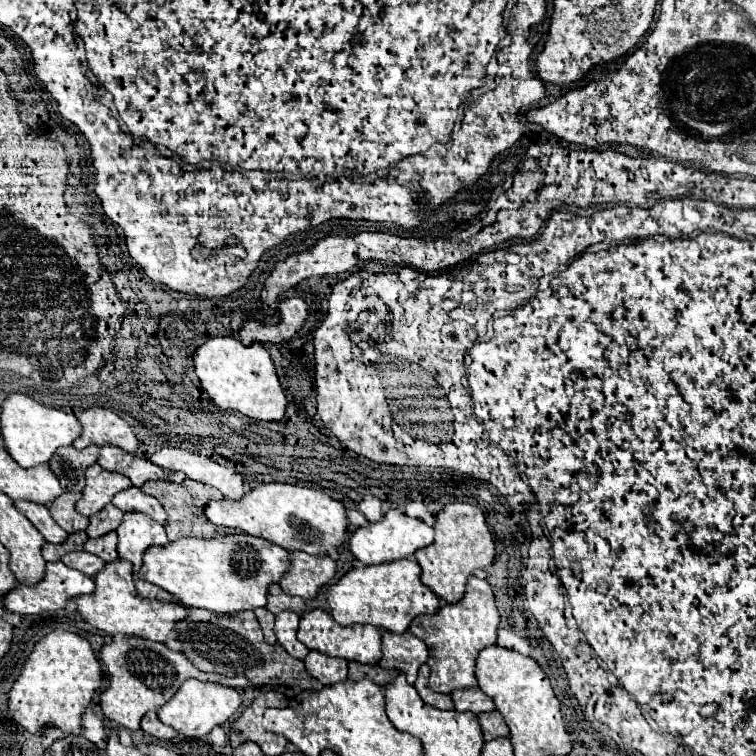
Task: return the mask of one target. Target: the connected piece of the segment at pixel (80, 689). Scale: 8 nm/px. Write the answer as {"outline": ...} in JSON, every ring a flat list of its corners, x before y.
{"outline":[[54,629,46,637,42,637,28,659,24,661,20,677,14,681,8,693,8,713,16,723,20,723,28,733,40,733,44,727,60,727,64,733,80,733,80,715,92,701,92,695,104,687,100,663,90,647,90,643,74,633,64,629]]}

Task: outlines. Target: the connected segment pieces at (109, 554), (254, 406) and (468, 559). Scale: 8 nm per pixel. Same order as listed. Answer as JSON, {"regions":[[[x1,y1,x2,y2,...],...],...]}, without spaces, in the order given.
{"regions":[[[110,531,108,535,102,535,102,537,98,537,98,539,92,539,92,537,90,537,90,539,84,543,84,551,94,553,94,555,102,557,104,561,114,561,114,559,118,559,116,543,118,543,116,531]],[[210,337,194,351,194,371,200,387,218,407,240,407,242,415,262,421,278,421,284,417,286,397,274,363,260,343,242,345,234,337]],[[446,503,442,511,434,515,434,543,414,553,420,569,422,583,430,587,442,601,454,603,462,599,466,579,474,569,484,569,494,559,494,539,484,523,484,513,478,505,470,503]]]}

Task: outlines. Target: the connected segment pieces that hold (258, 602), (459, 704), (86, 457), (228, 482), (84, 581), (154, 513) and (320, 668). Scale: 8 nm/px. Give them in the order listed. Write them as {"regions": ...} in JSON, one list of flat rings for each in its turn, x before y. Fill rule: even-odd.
{"regions":[[[246,533,224,535,218,539,180,537,166,545,148,547,138,579,162,587,186,607,202,607,216,615,228,615,264,607,268,585,278,583,280,575,290,565,288,559,286,549]],[[478,687,452,691,452,701,454,701,454,709,458,709,458,711,482,713,482,711,494,711,496,709,494,703,488,699,488,695,484,695]],[[68,445,68,447,58,447,48,465,52,473,58,477,64,491,82,491,84,471,88,465,94,465,96,459,98,459,98,445,88,445,82,451]],[[160,447,148,459,164,469,182,471,188,479,212,485,228,499,238,499,244,495,242,477,234,469,224,467,210,457,190,453,180,447]],[[56,561,56,563,46,563,44,579,38,581,36,585,16,583,16,587,10,589,4,595,4,607,8,611,20,613,20,615,36,615,36,613,42,613,42,611,54,613,54,611,60,611,70,597,92,593,92,591,94,591,94,581,88,575,82,575,80,571,74,571,74,569,66,567,62,561]],[[132,485,124,491,120,491,118,495,114,495,112,503,122,511,142,511,158,523,166,521,166,513,164,513,162,505,158,503,158,499,154,499,152,495,146,495,144,491,140,491,140,487]],[[308,651,304,665,306,671,322,685,332,685,348,677,348,661,342,657,330,657,320,651]]]}

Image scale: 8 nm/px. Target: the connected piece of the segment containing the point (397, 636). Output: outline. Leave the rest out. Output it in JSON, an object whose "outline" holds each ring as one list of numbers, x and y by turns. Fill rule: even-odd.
{"outline":[[382,631,382,659,380,667,398,669,406,673,410,685,414,685,418,667,426,663,428,647,422,639,412,635,410,631,404,633,390,633]]}

